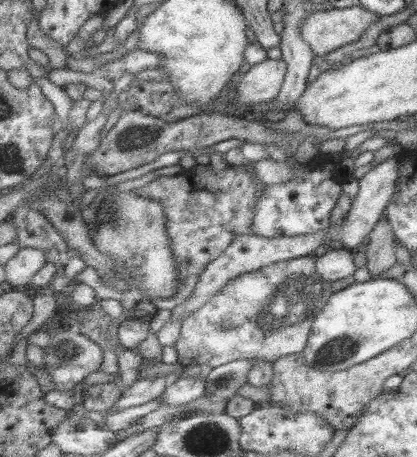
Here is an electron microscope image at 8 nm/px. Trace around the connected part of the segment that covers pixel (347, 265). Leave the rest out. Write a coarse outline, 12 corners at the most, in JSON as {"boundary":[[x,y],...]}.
{"boundary":[[351,251],[315,254],[315,272],[333,282],[354,274]]}

